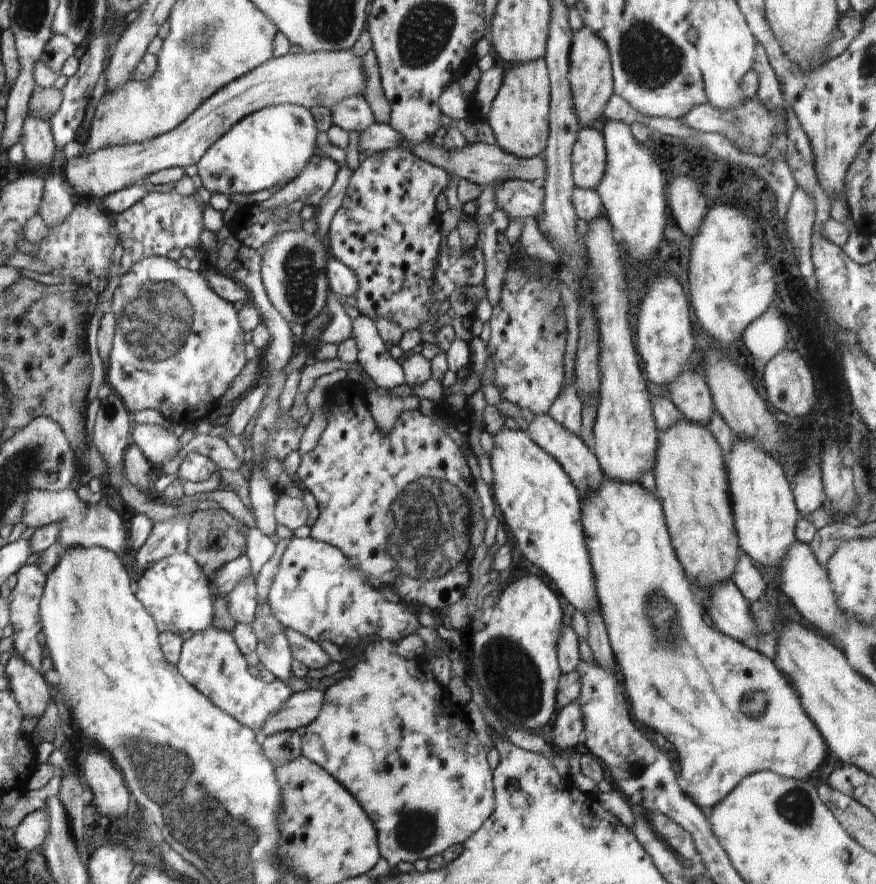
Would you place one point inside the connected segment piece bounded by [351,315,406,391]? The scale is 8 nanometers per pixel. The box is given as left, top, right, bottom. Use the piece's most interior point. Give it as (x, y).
(373, 355)

